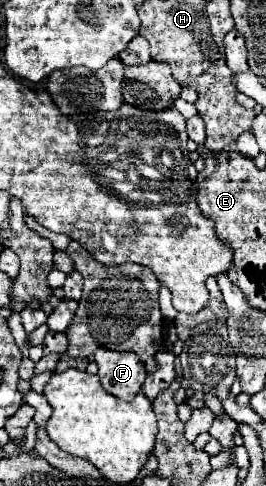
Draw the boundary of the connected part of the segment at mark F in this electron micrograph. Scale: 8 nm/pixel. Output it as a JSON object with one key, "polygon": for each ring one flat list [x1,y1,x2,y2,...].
{"polygon":[[97,348,95,362,99,366,99,378,107,392,131,402,141,392,145,380,145,366,132,352,113,352]]}

